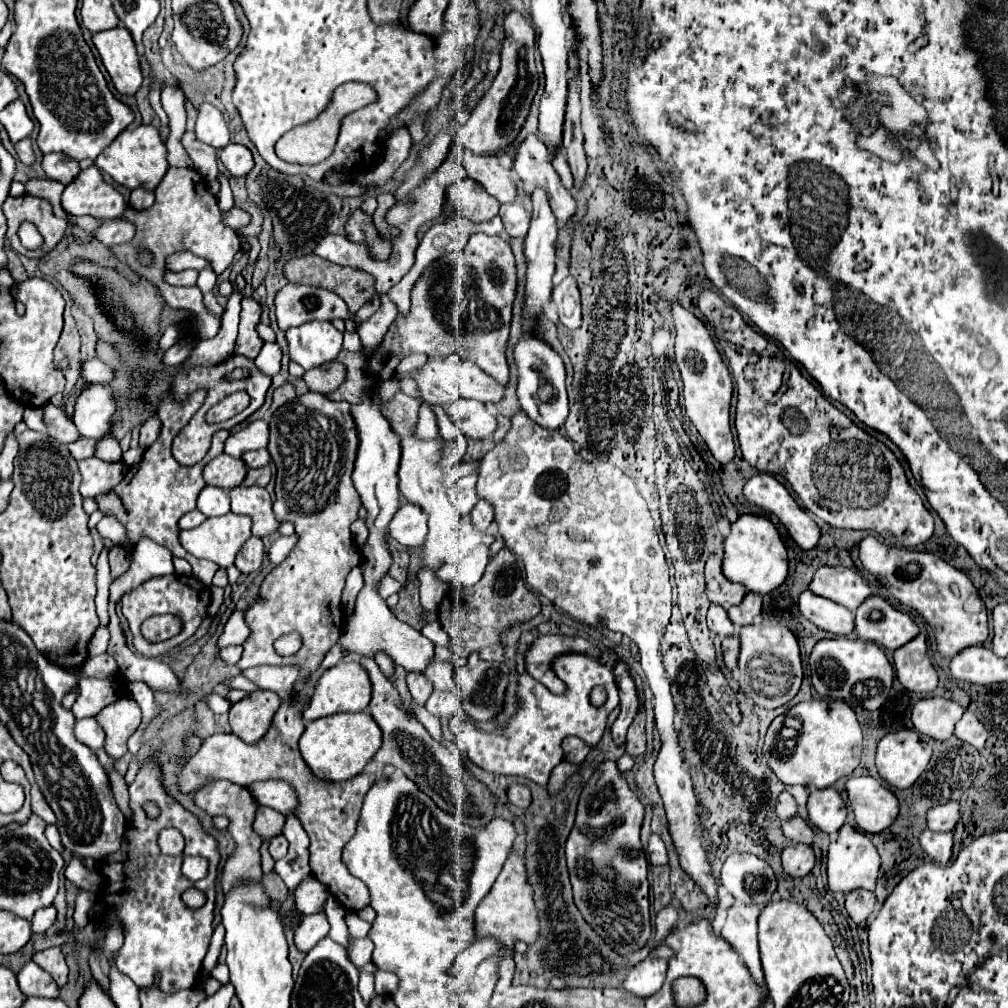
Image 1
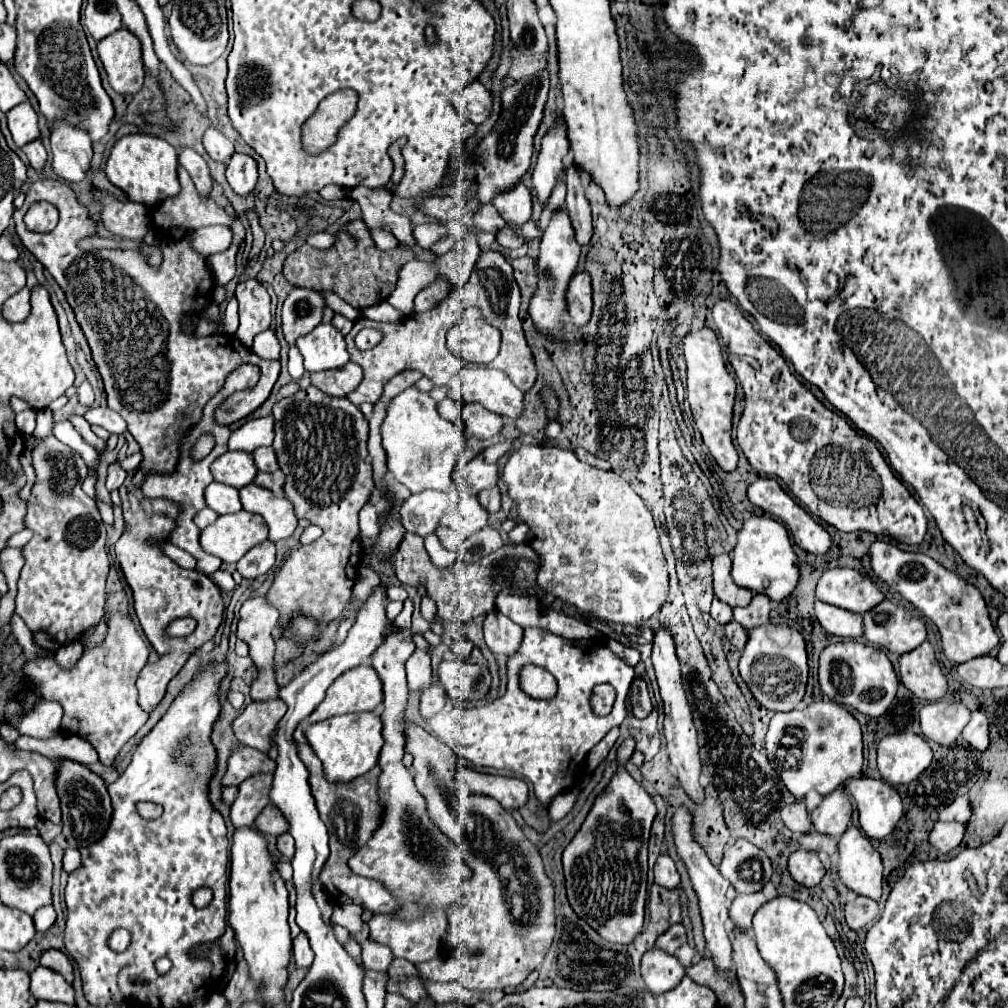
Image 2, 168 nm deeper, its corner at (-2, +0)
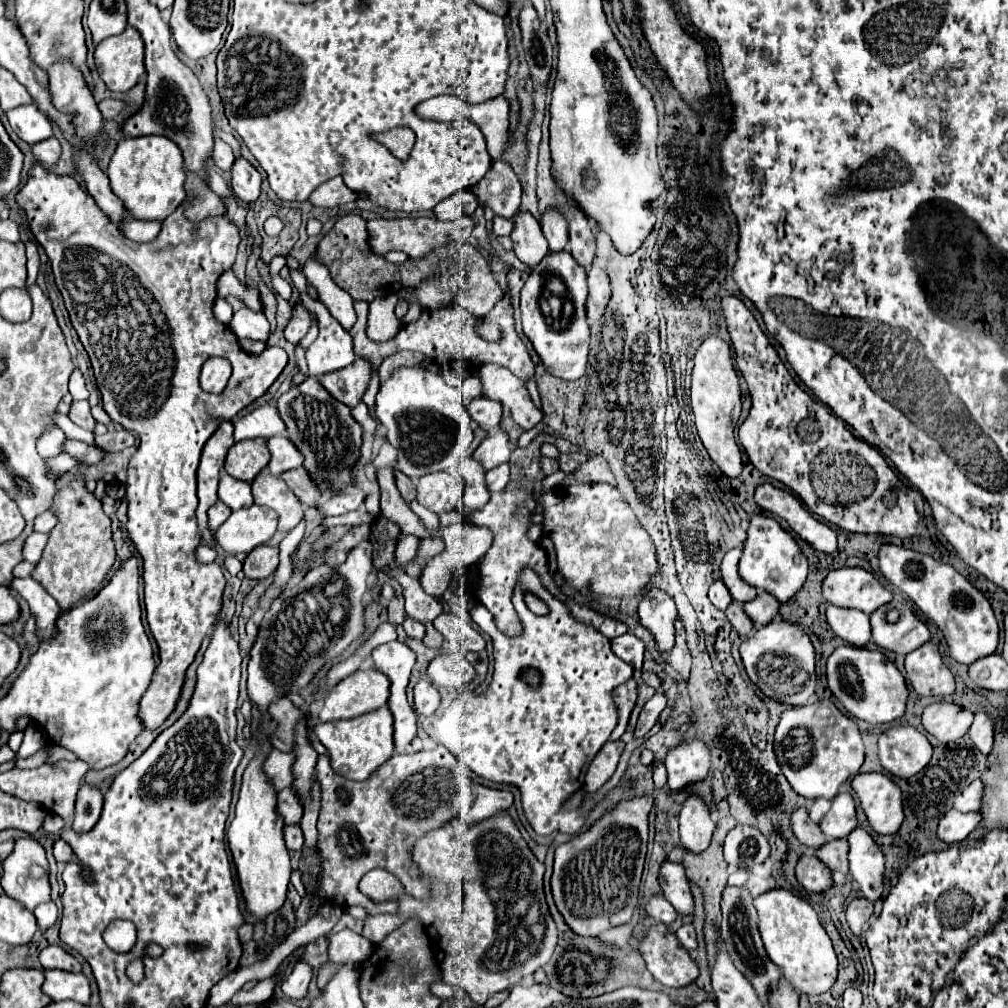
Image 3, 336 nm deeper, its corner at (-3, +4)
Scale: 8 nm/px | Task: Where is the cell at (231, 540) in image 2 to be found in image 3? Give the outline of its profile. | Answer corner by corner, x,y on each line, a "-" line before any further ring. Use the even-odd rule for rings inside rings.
251,505
233,511
229,519
215,531
217,543
231,555
243,555
257,545
267,543
277,531
277,513
269,507

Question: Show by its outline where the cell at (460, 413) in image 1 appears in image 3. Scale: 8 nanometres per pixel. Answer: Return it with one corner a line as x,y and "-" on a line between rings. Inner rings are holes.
475,397
467,405
467,411
469,411
471,419
485,431
493,431
495,427
499,427
501,415
503,415
501,405
491,401
491,399
487,399
487,397

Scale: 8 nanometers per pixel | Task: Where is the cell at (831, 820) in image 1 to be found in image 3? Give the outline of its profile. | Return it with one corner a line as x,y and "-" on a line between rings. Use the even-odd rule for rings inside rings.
841,791
835,799
831,809
825,813
821,821
821,831
827,839
839,839
847,837
857,825
855,817
855,801
847,791

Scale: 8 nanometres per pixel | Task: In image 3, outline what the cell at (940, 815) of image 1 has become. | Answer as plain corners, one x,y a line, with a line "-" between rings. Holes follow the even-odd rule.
977,779
969,787
965,787
963,793
957,795
957,799
953,803
953,809
963,811
963,813
979,811
979,807
981,807
981,793
983,793
983,783

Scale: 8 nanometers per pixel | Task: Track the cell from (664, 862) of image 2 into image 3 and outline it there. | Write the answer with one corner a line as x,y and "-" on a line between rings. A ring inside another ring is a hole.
663,861
659,869
659,885
665,899
677,909
677,913
693,913
693,897
689,891
689,879
681,863

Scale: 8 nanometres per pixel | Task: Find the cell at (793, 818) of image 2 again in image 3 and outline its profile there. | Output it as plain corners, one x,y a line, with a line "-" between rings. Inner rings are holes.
799,807
797,811
791,813
791,829
793,829
795,837
803,845
807,845
811,849
821,847
827,841
827,837
823,835
821,827
815,821
811,821
811,817
809,817
809,813
807,813
805,807

